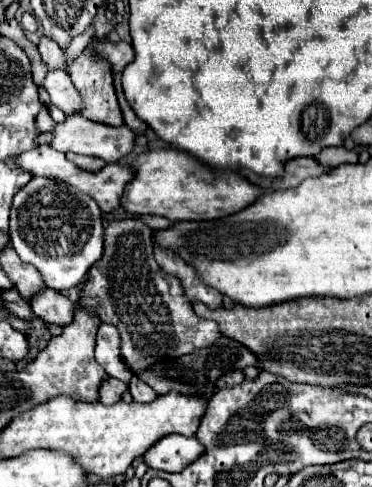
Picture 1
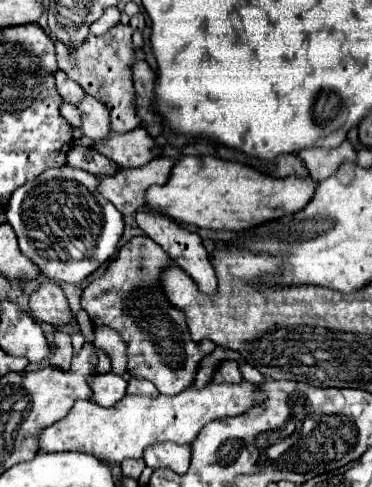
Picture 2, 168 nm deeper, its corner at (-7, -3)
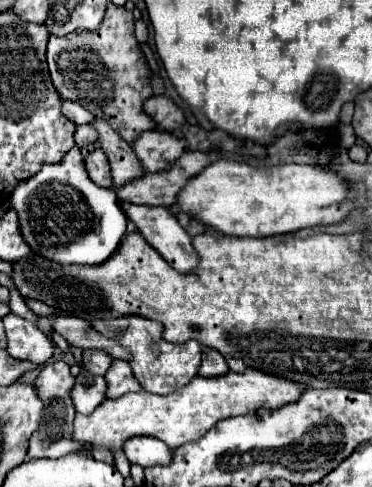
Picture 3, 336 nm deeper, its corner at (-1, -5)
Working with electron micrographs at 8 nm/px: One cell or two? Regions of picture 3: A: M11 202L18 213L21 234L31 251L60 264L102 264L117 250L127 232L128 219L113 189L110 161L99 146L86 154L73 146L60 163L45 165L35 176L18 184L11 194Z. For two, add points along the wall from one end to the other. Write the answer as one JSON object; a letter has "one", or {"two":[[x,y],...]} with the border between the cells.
{"A":{"two":[[84,154],[87,175],[98,186],[112,189]]}}

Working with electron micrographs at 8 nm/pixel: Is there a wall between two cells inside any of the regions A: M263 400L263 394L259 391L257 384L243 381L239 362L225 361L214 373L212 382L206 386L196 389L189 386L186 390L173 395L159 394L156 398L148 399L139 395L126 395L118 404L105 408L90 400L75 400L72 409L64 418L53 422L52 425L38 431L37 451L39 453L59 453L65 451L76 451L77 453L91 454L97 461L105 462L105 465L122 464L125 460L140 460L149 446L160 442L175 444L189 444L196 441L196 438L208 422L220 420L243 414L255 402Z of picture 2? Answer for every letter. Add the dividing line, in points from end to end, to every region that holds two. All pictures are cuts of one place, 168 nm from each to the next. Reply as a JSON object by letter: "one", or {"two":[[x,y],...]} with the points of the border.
{"A":{"two":[[243,381],[238,383],[212,382]]}}

